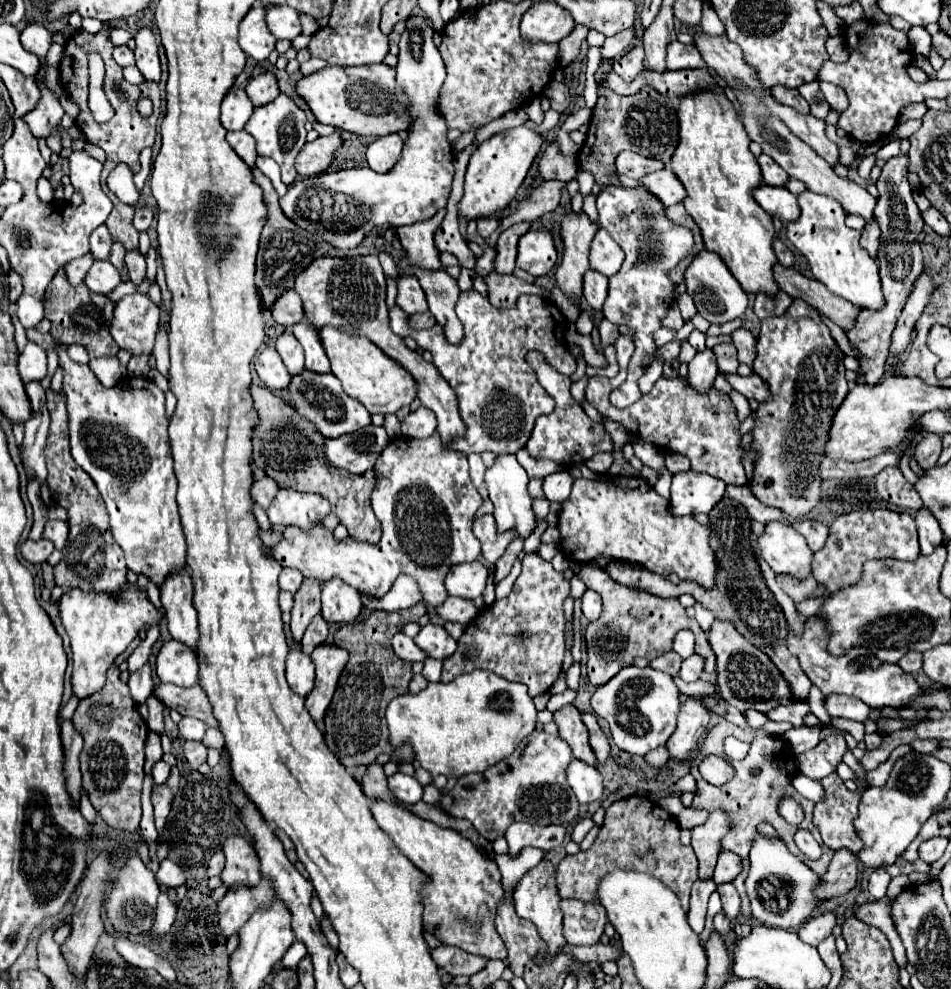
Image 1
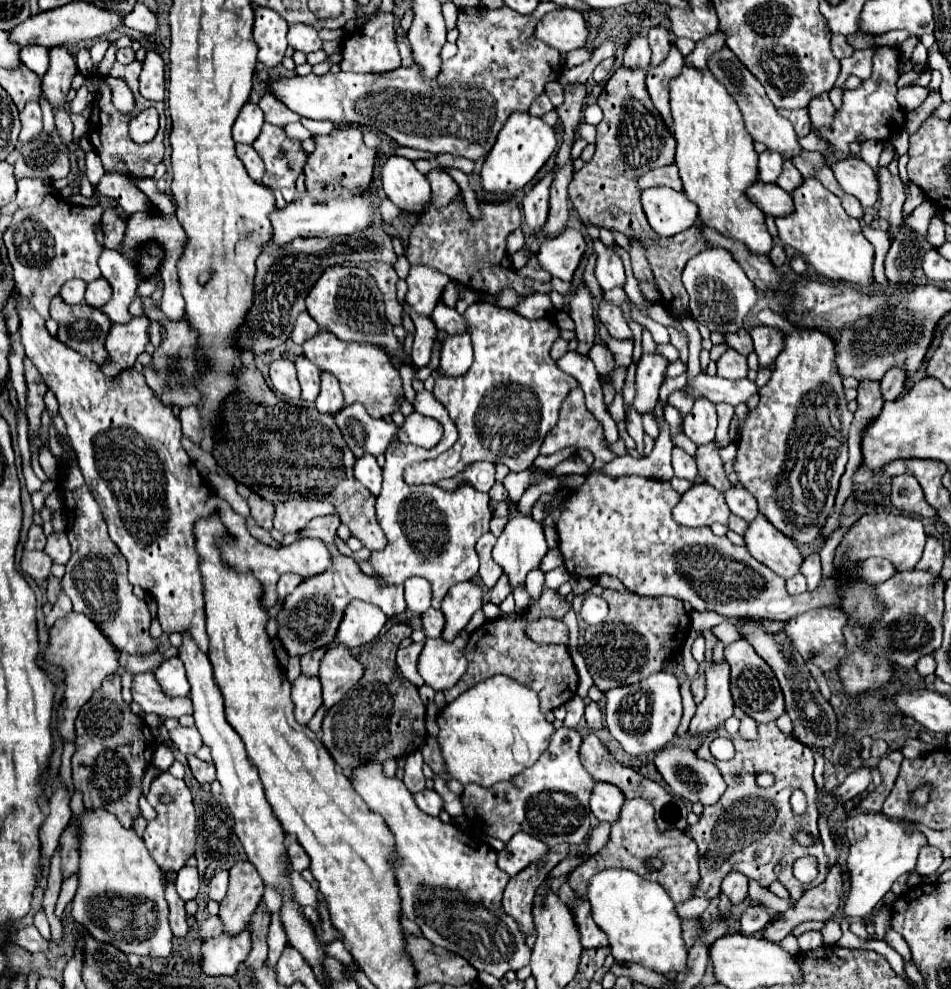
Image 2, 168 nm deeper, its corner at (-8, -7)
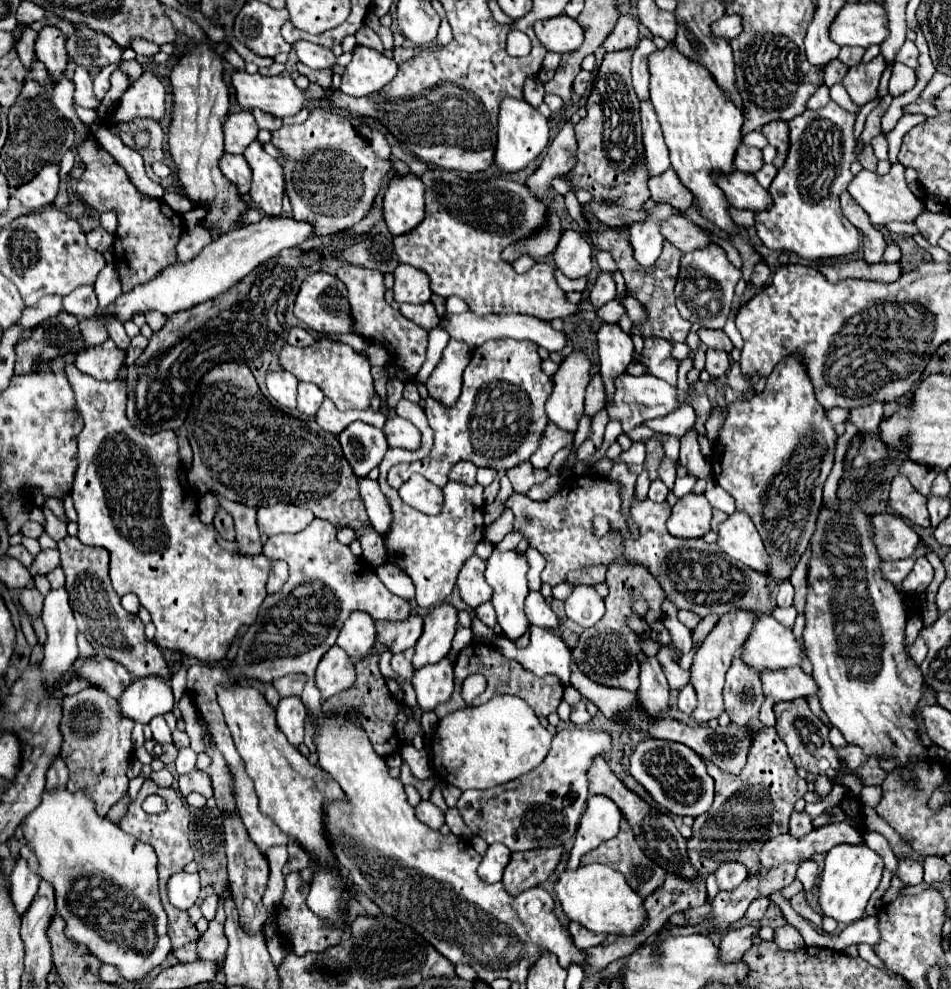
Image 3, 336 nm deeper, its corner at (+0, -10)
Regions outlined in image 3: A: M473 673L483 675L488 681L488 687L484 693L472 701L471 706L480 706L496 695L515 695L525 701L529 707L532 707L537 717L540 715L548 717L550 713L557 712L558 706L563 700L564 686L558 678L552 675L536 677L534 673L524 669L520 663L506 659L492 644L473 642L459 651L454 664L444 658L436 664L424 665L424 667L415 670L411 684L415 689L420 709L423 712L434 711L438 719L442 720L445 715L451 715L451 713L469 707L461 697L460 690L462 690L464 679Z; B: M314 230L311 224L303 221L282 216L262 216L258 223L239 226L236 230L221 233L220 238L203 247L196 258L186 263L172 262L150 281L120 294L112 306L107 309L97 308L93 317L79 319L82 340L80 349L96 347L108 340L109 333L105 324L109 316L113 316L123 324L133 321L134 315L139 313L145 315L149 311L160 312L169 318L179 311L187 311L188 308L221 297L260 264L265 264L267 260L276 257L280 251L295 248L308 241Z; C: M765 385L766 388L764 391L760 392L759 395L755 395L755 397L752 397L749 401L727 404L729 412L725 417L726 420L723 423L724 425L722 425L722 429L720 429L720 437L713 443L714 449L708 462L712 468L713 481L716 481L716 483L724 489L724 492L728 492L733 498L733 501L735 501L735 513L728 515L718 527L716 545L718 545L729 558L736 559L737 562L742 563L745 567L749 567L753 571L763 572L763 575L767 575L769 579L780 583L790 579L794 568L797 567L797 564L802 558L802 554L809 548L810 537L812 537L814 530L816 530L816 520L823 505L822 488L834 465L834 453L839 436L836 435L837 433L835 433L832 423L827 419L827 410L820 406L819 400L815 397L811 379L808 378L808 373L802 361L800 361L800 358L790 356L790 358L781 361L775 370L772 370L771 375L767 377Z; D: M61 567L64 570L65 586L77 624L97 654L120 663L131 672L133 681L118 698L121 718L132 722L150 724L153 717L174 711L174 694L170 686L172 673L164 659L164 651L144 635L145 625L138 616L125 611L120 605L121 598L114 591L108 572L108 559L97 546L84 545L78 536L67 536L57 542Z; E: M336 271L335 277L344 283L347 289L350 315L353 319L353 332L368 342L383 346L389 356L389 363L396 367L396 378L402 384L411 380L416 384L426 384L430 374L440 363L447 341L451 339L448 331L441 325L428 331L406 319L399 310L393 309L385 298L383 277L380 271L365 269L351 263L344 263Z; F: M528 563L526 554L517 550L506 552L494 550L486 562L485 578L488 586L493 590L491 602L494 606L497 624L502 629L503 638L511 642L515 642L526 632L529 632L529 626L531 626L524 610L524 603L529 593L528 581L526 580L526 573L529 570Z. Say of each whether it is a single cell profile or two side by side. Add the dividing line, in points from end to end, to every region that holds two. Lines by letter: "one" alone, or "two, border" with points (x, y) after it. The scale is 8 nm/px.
A: two, border (453, 664), (453, 691), (446, 702), (439, 704), (433, 710)
B: one
C: two, border (735, 511), (745, 512), (749, 516), (765, 547), (768, 560), (766, 568), (762, 571)
D: two, border (133, 680), (144, 676), (160, 676), (169, 680)
E: two, border (429, 331), (426, 356), (413, 380)
F: one

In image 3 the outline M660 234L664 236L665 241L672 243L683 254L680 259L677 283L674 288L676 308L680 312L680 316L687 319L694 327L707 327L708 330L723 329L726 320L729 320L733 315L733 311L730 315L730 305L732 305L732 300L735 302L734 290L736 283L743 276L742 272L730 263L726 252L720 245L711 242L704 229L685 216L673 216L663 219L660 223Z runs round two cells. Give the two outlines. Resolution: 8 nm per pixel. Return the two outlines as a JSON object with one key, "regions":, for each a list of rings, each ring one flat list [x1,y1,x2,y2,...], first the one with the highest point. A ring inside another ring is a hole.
{"regions":[[[685,216,667,217,660,223,660,234,665,241,680,249,682,254,707,247,711,239,707,232]],[[711,242,707,247,683,254,680,259,677,283,674,288,676,308,680,312,680,316,683,316,683,319,687,319,694,327,707,327,708,330,723,329,726,320,729,320,733,315,733,311,730,315,730,305,732,305,732,300,735,302,734,290,736,283,742,278,743,274,730,263,726,255,720,245]]]}

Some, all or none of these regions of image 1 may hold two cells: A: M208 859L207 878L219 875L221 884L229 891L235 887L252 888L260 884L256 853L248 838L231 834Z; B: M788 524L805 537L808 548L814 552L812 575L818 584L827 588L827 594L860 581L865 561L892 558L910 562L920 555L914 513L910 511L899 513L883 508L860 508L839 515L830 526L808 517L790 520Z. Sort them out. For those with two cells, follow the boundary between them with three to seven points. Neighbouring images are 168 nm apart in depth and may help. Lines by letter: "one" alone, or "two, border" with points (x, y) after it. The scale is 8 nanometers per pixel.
A: two, border (220, 848), (224, 856), (224, 865), (220, 875)
B: two, border (829, 526), (827, 538), (823, 545), (814, 552)

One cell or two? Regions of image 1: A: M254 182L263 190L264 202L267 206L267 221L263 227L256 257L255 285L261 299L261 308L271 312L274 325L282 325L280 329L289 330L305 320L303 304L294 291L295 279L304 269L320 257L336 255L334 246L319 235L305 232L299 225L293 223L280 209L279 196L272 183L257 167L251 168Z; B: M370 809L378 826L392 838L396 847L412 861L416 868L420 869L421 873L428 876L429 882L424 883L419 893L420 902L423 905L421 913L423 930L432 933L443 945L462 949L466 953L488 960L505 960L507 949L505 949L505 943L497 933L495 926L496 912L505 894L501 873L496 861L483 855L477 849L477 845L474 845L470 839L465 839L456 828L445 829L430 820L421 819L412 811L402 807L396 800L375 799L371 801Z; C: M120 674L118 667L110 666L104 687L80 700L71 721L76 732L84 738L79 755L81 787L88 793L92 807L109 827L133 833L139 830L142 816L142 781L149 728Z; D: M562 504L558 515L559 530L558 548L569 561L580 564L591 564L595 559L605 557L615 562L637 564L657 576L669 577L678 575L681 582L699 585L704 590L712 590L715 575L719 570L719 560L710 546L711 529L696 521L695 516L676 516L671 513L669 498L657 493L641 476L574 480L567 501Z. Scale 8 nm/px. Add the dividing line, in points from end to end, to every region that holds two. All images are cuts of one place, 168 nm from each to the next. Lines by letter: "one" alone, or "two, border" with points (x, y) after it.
A: two, border (293, 288), (288, 289), (275, 301), (271, 311)
B: one
C: one
D: one

